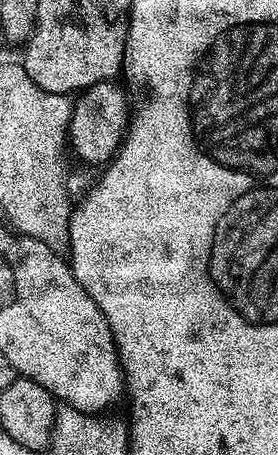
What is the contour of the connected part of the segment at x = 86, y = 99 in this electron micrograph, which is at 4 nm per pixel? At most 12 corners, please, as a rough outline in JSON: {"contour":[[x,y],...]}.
{"contour":[[114,80],[74,98],[69,149],[106,166],[123,145],[129,98]]}

